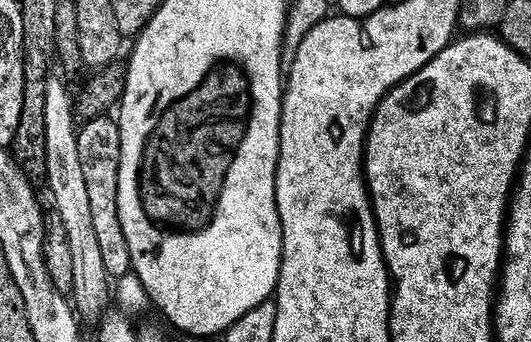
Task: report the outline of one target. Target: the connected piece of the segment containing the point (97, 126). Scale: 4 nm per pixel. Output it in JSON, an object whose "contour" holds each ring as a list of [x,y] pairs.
{"contour":[[[101,116],[89,118],[79,127],[76,139],[78,140],[78,160],[82,160],[82,176],[86,180],[86,192],[90,196],[92,217],[96,219],[96,234],[98,246],[102,248],[102,258],[113,279],[121,278],[132,268],[130,248],[126,248],[126,236],[122,232],[122,224],[118,220],[118,164],[120,163],[120,124],[115,117]]]}

